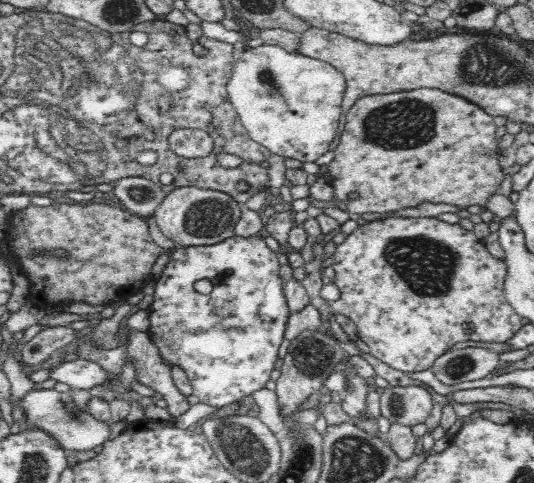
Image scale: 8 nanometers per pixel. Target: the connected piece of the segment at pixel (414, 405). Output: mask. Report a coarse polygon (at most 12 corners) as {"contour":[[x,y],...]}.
{"contour":[[418,386],[380,394],[381,415],[404,426],[426,422],[435,404]]}

